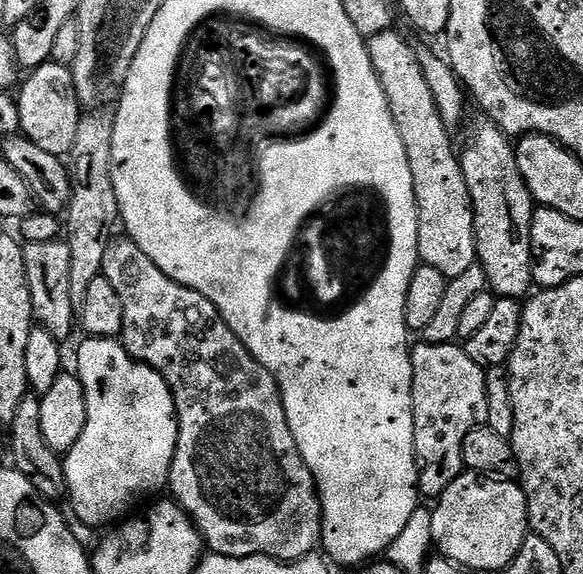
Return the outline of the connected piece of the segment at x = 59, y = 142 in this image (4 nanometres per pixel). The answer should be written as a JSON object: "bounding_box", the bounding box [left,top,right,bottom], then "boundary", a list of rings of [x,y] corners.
{"bounding_box":[16,61,82,157],"boundary":[[[49,61],[33,68],[29,75],[26,81],[21,82],[20,93],[16,95],[21,132],[46,153],[66,157],[74,145],[82,114],[76,90],[73,89],[71,68],[67,64]]]}

